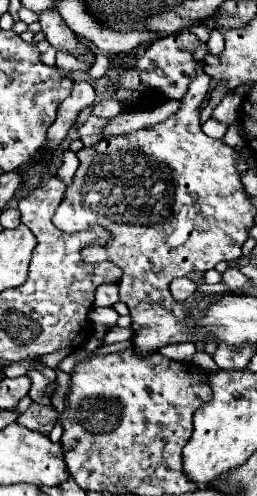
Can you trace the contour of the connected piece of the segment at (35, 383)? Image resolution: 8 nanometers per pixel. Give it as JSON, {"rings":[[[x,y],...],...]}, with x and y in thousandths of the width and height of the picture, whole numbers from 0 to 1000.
{"rings":[[[140,736],[140,740],[125,740],[101,756],[109,756],[117,768],[125,768],[125,784],[117,784],[125,808],[163,813],[163,817],[179,817],[179,821],[202,821],[202,808],[195,808],[187,796],[171,796],[171,784],[218,768],[218,748]]]}

